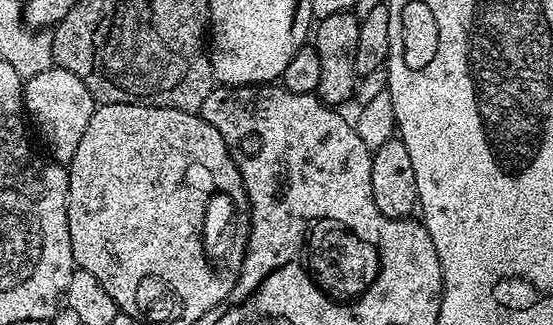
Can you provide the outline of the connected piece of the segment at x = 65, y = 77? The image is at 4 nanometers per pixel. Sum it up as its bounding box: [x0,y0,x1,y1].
[23,66,95,165]

